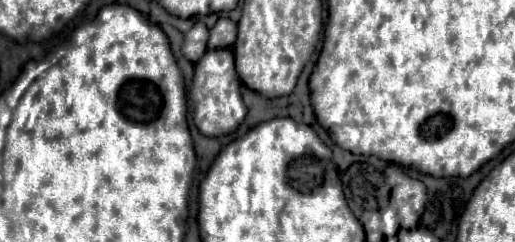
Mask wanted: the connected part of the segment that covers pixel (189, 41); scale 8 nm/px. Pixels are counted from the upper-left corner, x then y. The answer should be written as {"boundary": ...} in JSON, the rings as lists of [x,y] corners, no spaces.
{"boundary":[[[196,23],[186,35],[184,35],[184,45],[182,45],[182,55],[196,63],[204,53],[206,53],[206,43],[208,43],[208,27],[204,23]]]}

